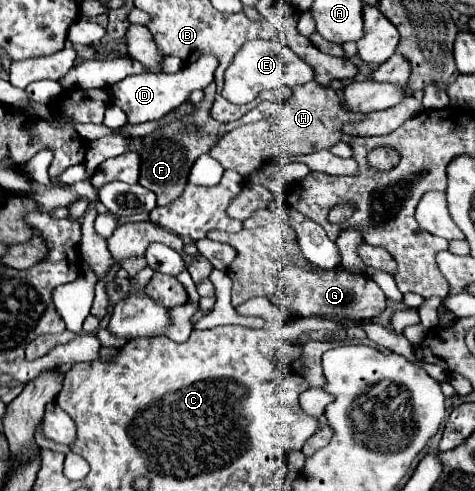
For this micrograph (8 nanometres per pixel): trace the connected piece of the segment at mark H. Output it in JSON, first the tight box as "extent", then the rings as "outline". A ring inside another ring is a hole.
{"extent":[211,81,363,177],"outline":[[[309,81],[305,85],[293,87],[289,101],[281,103],[279,113],[275,113],[273,117],[257,123],[247,123],[229,131],[217,143],[217,149],[211,149],[211,155],[225,169],[237,171],[239,175],[247,177],[249,173],[259,169],[259,165],[269,163],[273,155],[287,153],[287,151],[291,155],[297,155],[297,153],[311,153],[311,151],[333,147],[337,141],[341,141],[341,125],[345,121],[359,121],[359,119],[363,119],[363,115],[355,115],[341,109],[333,89]]]}

